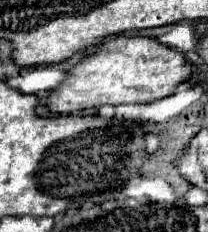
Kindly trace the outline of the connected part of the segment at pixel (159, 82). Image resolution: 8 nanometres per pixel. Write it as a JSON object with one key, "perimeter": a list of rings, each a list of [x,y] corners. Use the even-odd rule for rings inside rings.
{"perimeter":[[[112,37],[96,47],[80,65],[70,71],[70,77],[60,83],[50,99],[48,109],[52,113],[76,113],[82,109],[98,109],[106,103],[152,103],[168,97],[174,89],[188,81],[192,75],[192,63],[182,51],[176,51],[154,37]]]}

